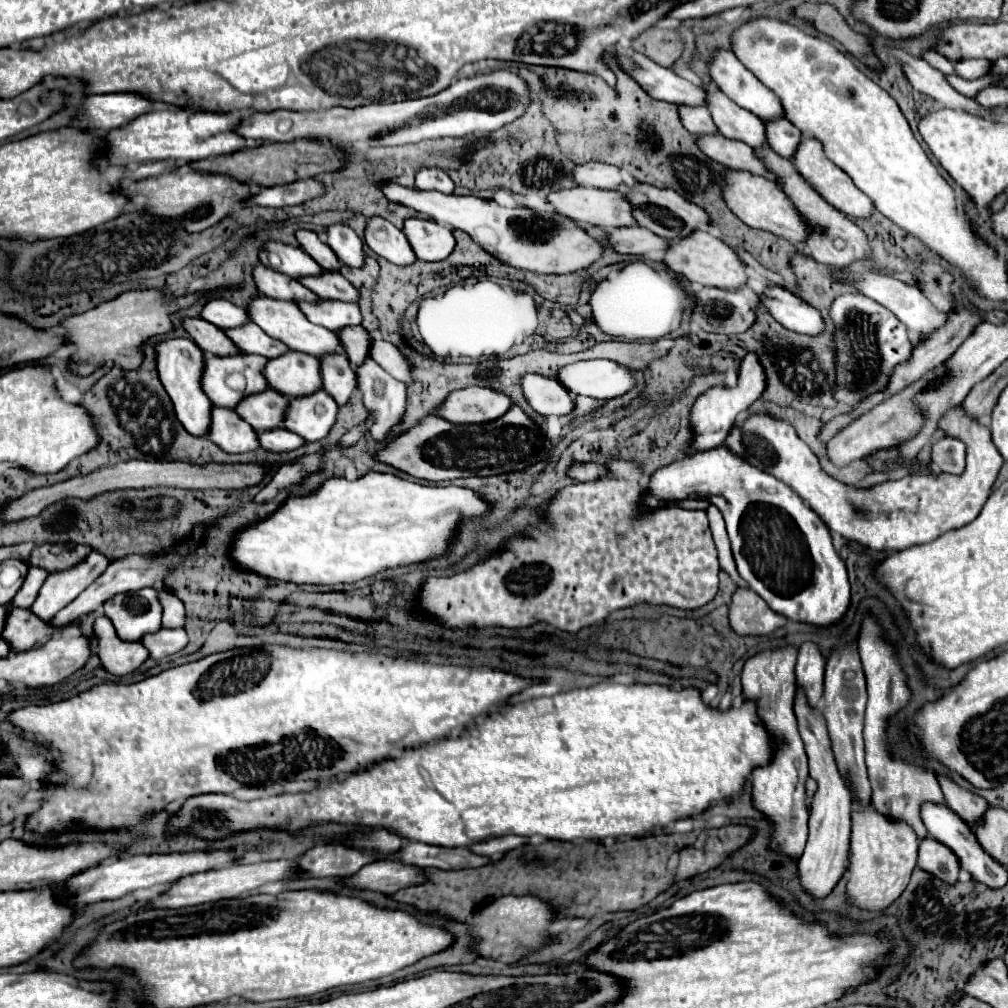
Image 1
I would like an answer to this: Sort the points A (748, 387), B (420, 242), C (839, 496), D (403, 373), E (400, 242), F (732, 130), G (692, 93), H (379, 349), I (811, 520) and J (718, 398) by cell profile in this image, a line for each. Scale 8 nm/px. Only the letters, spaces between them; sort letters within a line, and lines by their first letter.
A J
B
C
D H
E
F
G
I

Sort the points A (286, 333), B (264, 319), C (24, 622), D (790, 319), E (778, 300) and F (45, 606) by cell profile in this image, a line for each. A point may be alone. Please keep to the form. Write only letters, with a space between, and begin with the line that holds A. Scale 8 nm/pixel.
A B
C
D E
F

